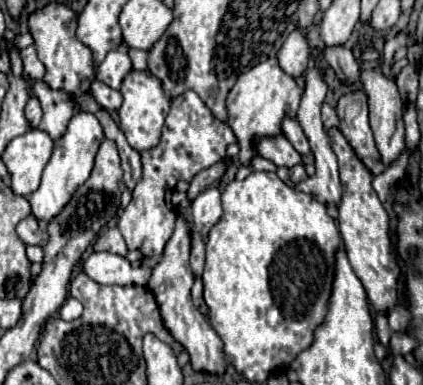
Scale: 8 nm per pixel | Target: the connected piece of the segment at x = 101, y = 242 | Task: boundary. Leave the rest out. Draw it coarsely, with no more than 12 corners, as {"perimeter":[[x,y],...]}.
{"perimeter":[[109,227],[93,241],[93,251],[127,255],[117,227]]}

